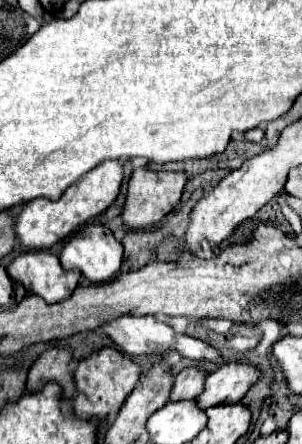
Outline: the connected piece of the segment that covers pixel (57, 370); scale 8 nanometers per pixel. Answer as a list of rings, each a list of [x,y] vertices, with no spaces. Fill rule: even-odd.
[[[59,346],[47,348],[29,370],[27,390],[29,392],[41,390],[47,380],[53,380],[63,388],[63,398],[71,398],[75,392],[73,374],[69,370],[71,358],[73,358],[71,348],[59,348]]]

